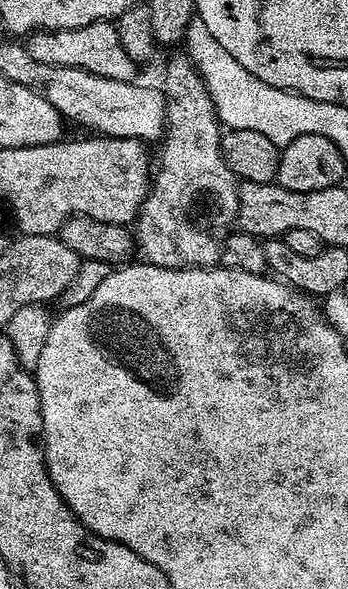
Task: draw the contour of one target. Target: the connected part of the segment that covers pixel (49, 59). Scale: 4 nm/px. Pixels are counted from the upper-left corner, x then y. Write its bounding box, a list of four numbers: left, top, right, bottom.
[24,21,136,83]

